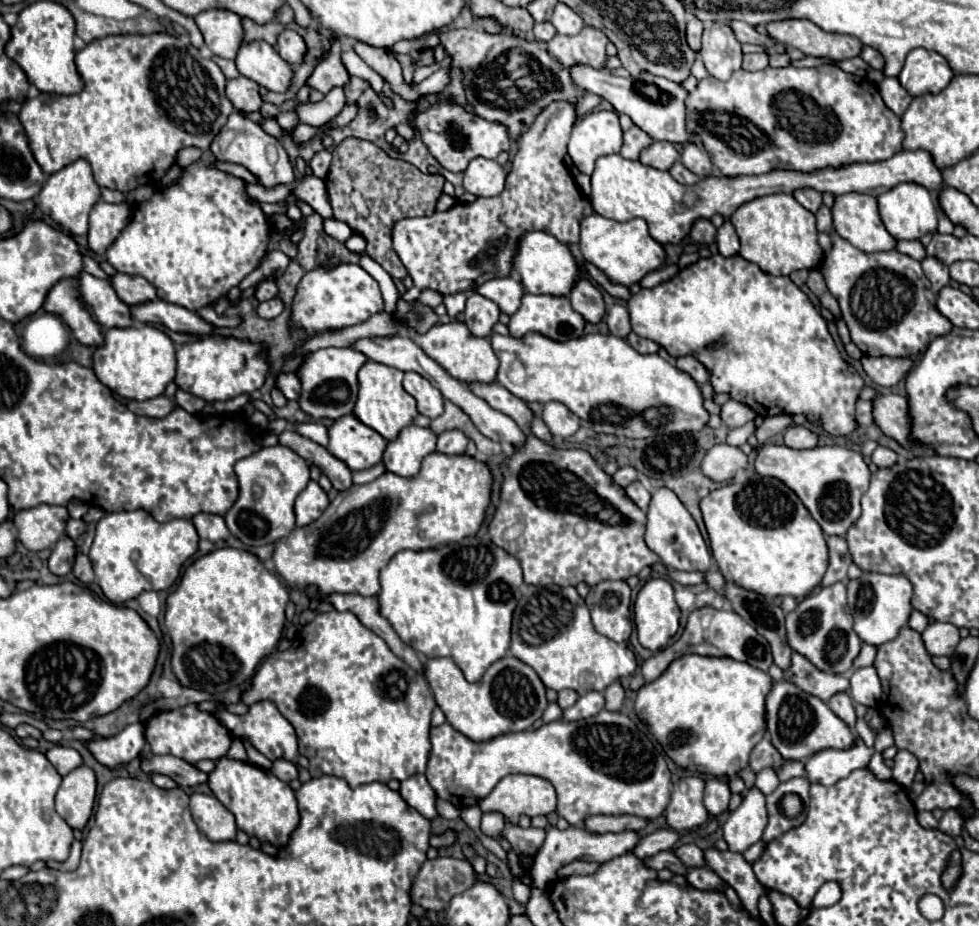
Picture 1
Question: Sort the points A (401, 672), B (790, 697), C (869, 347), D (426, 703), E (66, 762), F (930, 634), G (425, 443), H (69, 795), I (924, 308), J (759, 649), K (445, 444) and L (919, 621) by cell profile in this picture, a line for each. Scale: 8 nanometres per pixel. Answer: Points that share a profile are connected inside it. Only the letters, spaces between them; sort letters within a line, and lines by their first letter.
A D
B
C I
E
F
G
H
J
K
L

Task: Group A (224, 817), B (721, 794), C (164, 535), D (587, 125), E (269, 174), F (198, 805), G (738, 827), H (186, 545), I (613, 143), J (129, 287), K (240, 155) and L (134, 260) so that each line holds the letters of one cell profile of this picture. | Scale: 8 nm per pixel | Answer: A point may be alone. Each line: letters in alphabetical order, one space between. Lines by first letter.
A F
B
C H
D I
E K
G
J
L

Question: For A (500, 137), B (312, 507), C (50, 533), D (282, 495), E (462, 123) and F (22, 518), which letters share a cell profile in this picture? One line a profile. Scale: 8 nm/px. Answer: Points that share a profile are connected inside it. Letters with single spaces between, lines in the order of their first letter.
A E
B
C F
D

